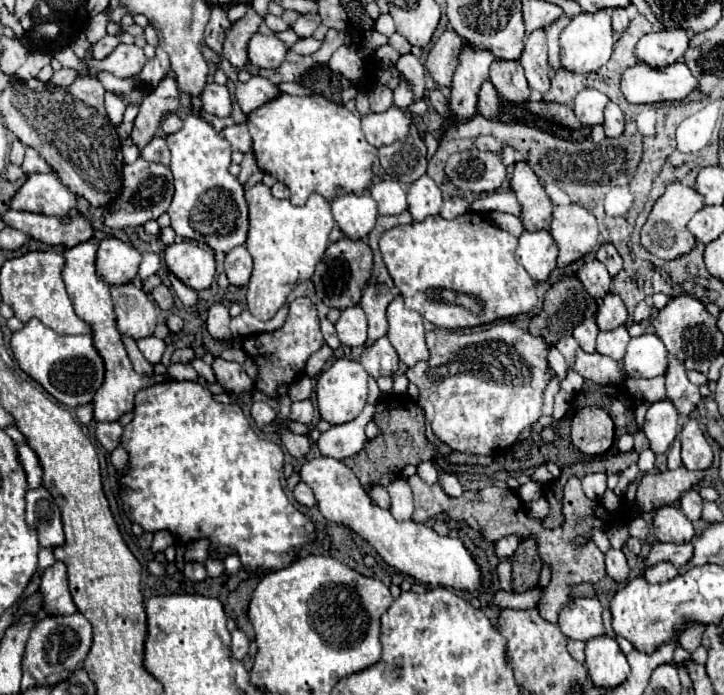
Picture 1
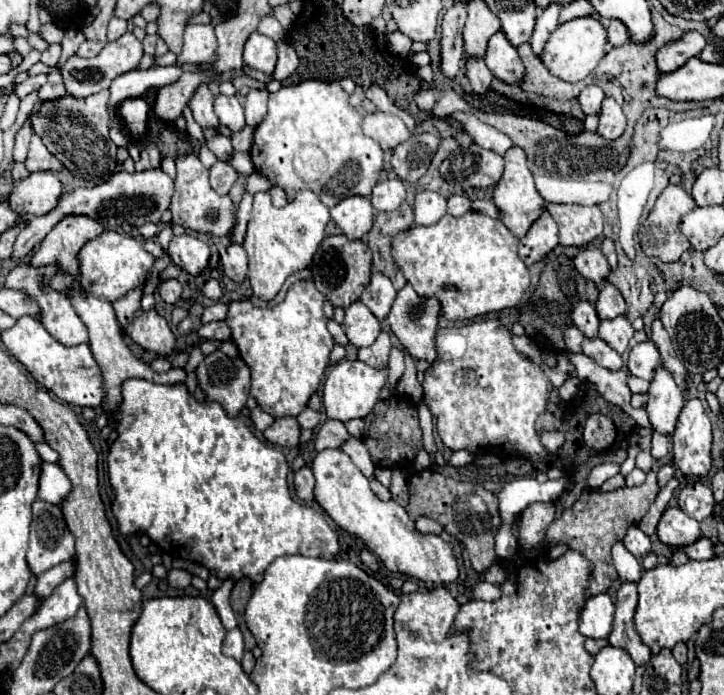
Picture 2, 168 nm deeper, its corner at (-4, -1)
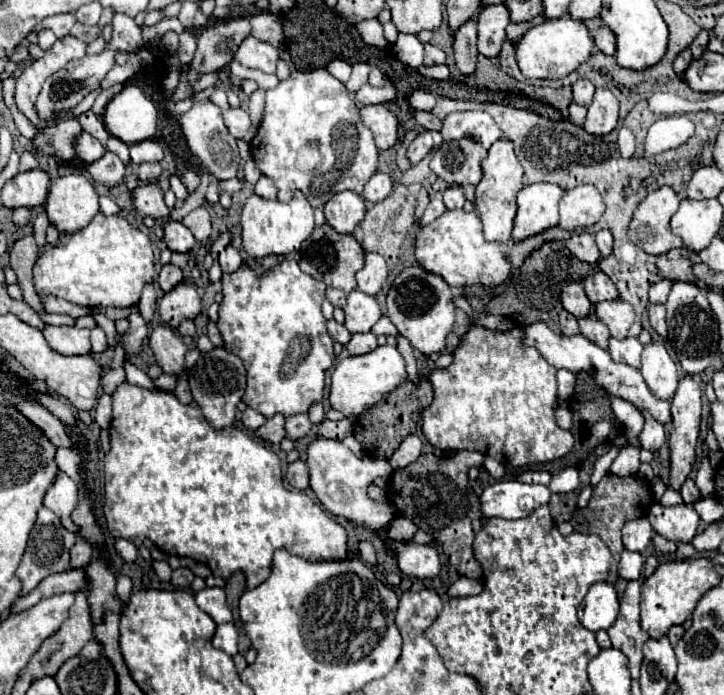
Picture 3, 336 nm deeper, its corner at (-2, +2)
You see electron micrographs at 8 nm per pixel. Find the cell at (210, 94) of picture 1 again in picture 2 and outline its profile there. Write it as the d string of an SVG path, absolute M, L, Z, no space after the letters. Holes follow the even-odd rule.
M216 95L214 99L214 111L218 115L220 125L228 127L230 131L240 131L244 123L244 111L242 105L238 103L236 97L226 97L226 95Z

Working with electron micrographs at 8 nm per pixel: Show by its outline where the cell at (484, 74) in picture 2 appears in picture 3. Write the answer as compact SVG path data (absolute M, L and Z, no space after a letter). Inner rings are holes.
M470 18L454 32L454 56L456 66L462 74L470 76L476 68L478 48L476 48L476 18Z

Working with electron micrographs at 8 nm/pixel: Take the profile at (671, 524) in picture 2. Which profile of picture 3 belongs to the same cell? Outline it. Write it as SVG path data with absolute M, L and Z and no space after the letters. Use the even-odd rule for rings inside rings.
M654 504L648 510L648 520L650 520L652 528L666 540L692 542L692 538L696 536L700 516L688 504L668 506L668 508Z

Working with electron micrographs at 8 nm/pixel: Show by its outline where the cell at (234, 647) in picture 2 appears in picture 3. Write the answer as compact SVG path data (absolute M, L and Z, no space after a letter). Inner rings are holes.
M232 622L218 624L216 632L212 636L212 646L226 652L228 656L234 656L238 652L238 632Z

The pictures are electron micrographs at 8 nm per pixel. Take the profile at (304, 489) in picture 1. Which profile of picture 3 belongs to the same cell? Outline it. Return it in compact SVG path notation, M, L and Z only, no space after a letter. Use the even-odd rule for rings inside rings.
M296 460L292 464L288 464L288 470L286 470L286 480L290 482L290 486L298 488L298 490L306 490L308 488L308 468L302 460Z

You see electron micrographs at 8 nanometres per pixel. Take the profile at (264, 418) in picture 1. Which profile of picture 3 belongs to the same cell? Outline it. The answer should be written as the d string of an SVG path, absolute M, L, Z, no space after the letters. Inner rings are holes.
M246 408L246 410L242 412L242 424L244 424L246 428L250 428L250 430L260 428L264 422L266 422L266 418L264 418L260 412L252 410L252 408Z

